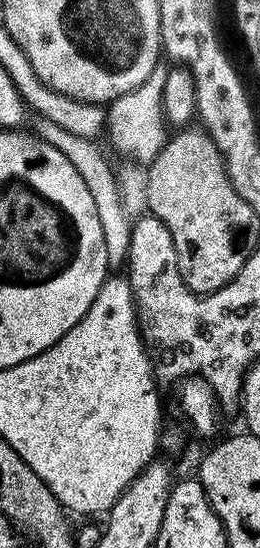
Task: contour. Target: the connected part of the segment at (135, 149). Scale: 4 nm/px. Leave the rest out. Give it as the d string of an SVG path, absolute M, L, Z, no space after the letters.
M159 62L140 87L118 97L107 107L106 136L122 154L148 164L162 150L166 139L166 121L163 116L162 98L169 67Z

